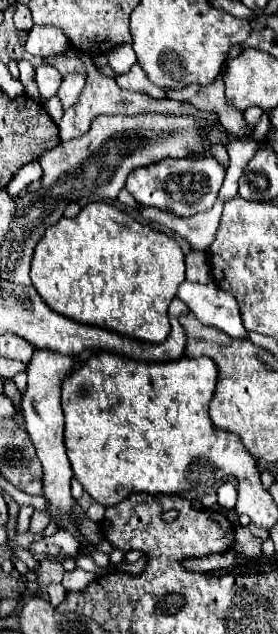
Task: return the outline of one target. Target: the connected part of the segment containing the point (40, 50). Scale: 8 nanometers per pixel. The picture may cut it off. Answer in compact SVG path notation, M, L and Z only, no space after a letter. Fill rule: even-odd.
M33 25L29 37L27 37L27 43L25 43L25 49L31 53L31 55L37 55L37 57L51 57L51 55L61 55L69 49L69 39L65 37L65 33L61 33L59 27L39 27L39 25Z

